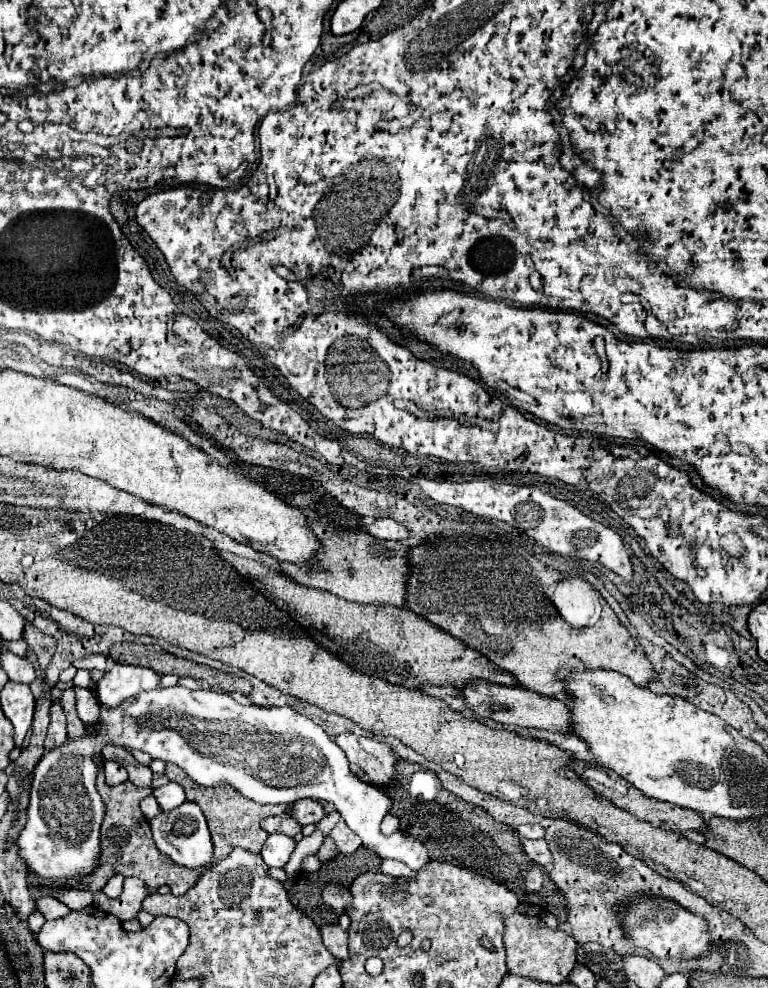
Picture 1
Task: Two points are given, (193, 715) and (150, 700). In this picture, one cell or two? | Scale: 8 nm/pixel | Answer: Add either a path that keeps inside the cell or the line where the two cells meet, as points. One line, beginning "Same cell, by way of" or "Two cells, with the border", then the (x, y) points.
Same cell, by way of (174, 695)

